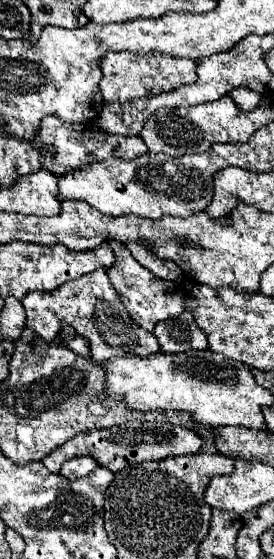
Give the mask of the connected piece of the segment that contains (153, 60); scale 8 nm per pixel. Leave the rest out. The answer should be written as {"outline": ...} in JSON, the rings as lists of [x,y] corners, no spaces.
{"outline":[[[108,52],[100,60],[102,68],[102,80],[98,84],[100,94],[106,104],[110,102],[130,102],[134,98],[146,98],[156,96],[162,92],[170,92],[174,88],[180,88],[184,84],[196,82],[196,60],[190,58],[178,58],[178,56],[164,56],[164,54],[132,54],[132,52]]]}

